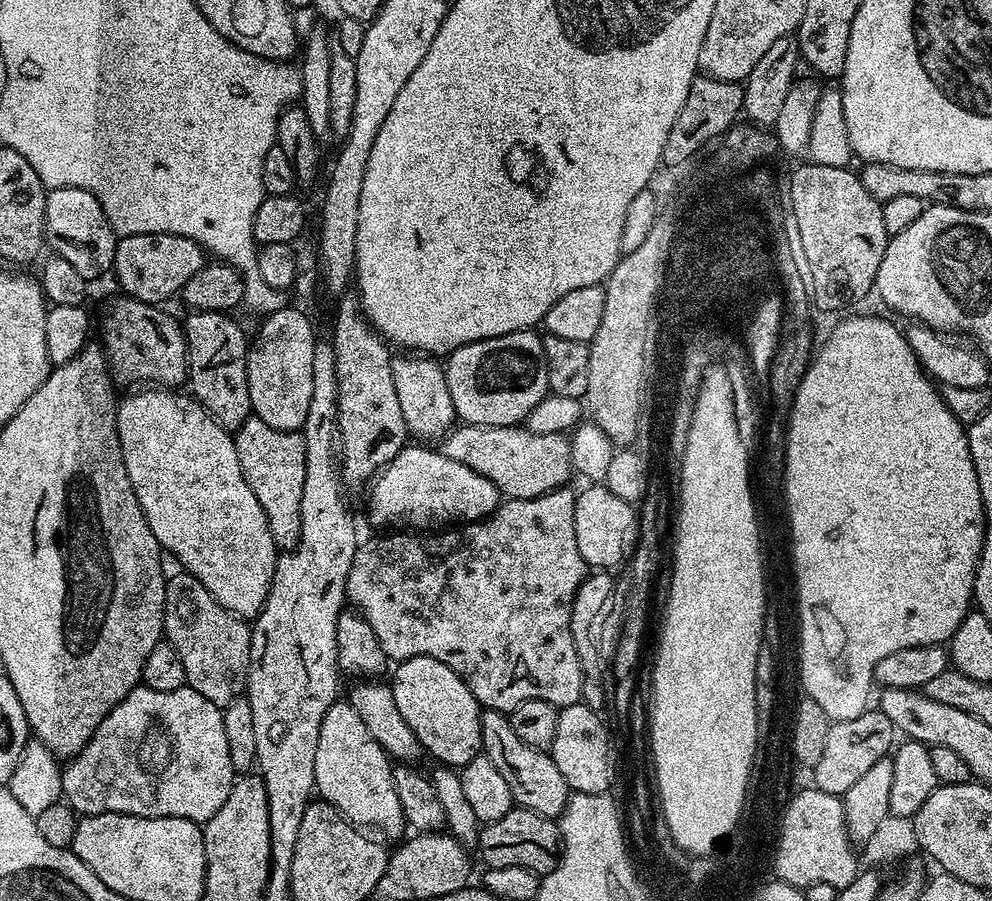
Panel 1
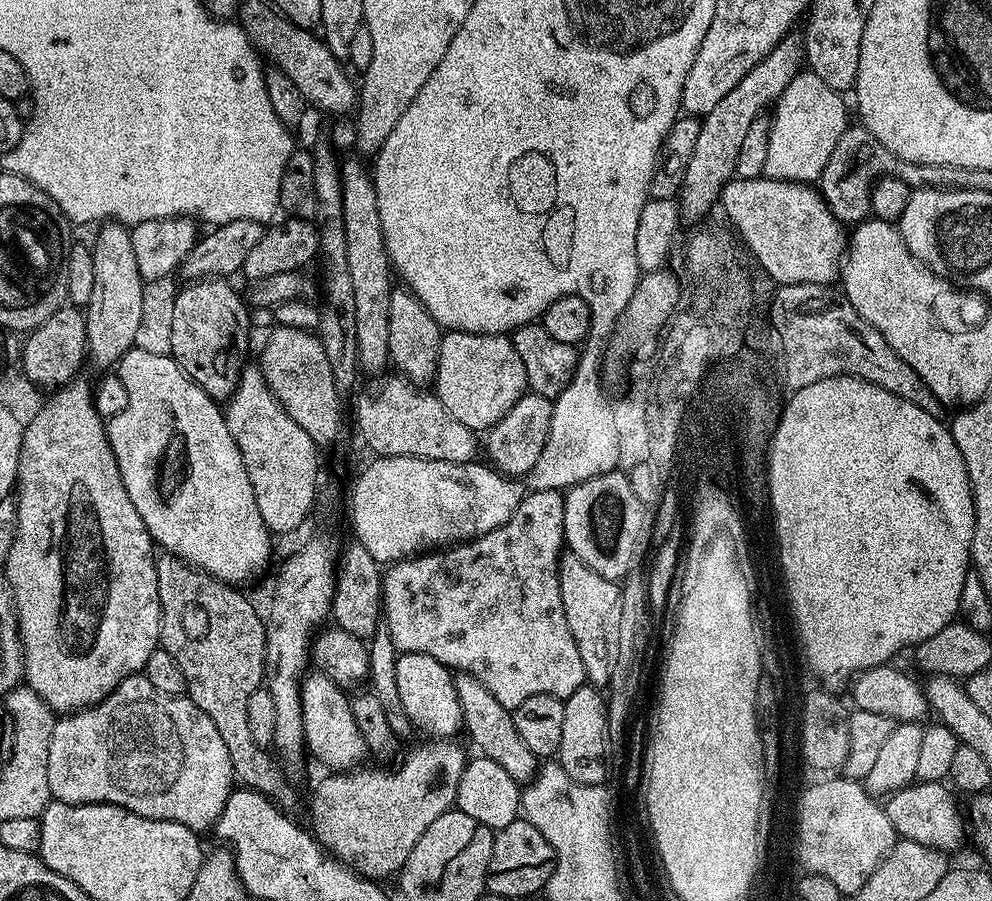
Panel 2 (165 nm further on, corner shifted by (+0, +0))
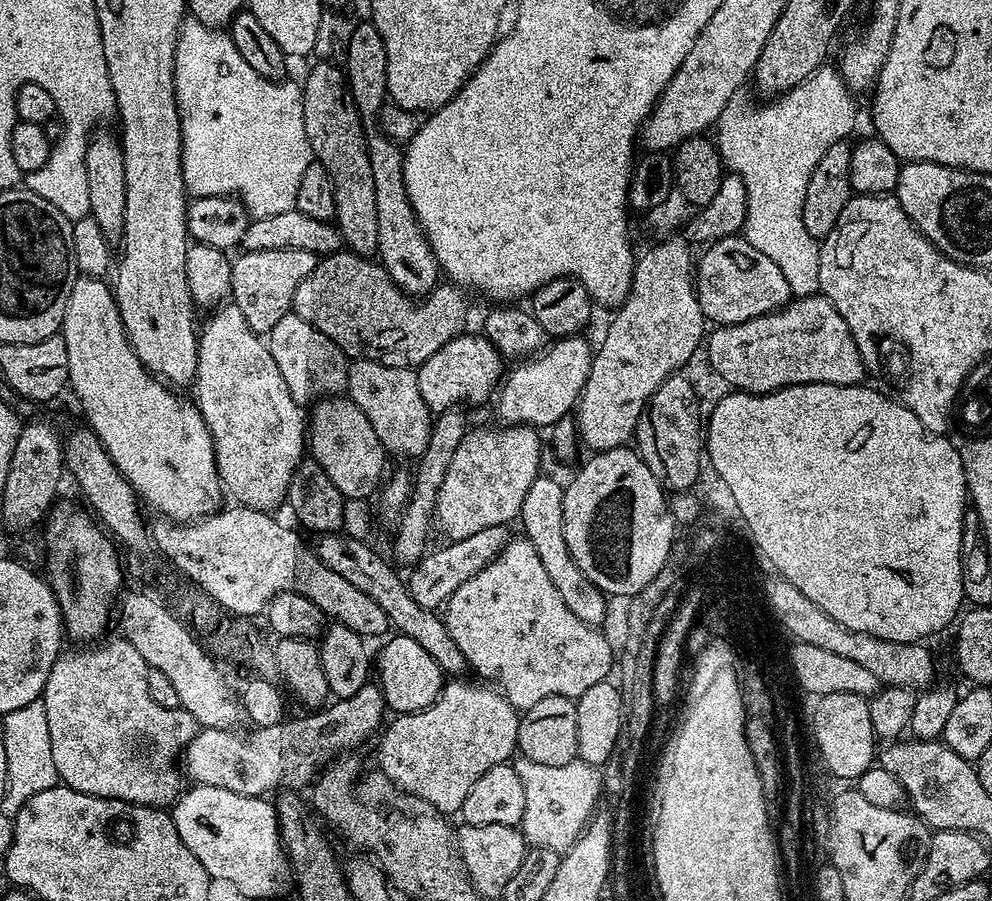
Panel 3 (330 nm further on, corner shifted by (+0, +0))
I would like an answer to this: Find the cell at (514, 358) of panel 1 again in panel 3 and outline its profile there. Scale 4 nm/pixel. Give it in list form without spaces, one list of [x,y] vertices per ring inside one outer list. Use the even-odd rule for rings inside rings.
[[[461,334],[446,342],[442,350],[430,354],[430,358],[426,358],[426,362],[415,369],[418,390],[422,390],[422,398],[426,398],[426,406],[433,413],[439,414],[453,406],[484,404],[488,399],[491,401],[502,383],[506,372],[505,357],[488,341],[487,336],[468,335]]]

